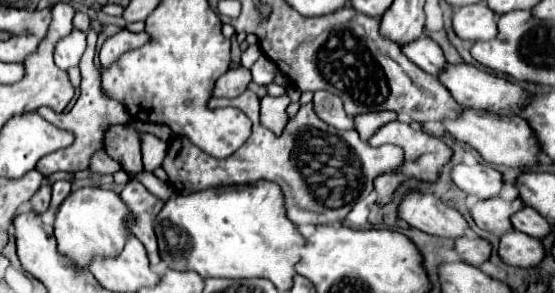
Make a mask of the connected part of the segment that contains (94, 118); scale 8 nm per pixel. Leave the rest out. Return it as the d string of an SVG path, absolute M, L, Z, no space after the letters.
M89 31L87 33L87 51L85 55L81 57L81 63L79 63L79 69L81 69L81 95L79 99L75 101L75 105L67 111L67 113L53 113L53 109L49 107L41 107L37 109L37 113L41 117L45 117L49 123L57 125L57 127L63 127L63 129L69 129L75 133L75 143L67 149L61 149L61 151L55 151L53 155L47 155L45 159L41 159L35 169L39 173L43 173L45 177L57 173L59 169L87 169L89 167L89 159L93 157L93 153L97 153L99 149L103 149L103 139L105 139L105 131L117 123L125 123L129 121L131 117L127 115L125 107L117 101L109 101L109 97L105 97L101 93L101 85L99 85L99 69L93 65L93 55L95 55L95 43L97 43L97 33L95 31Z

